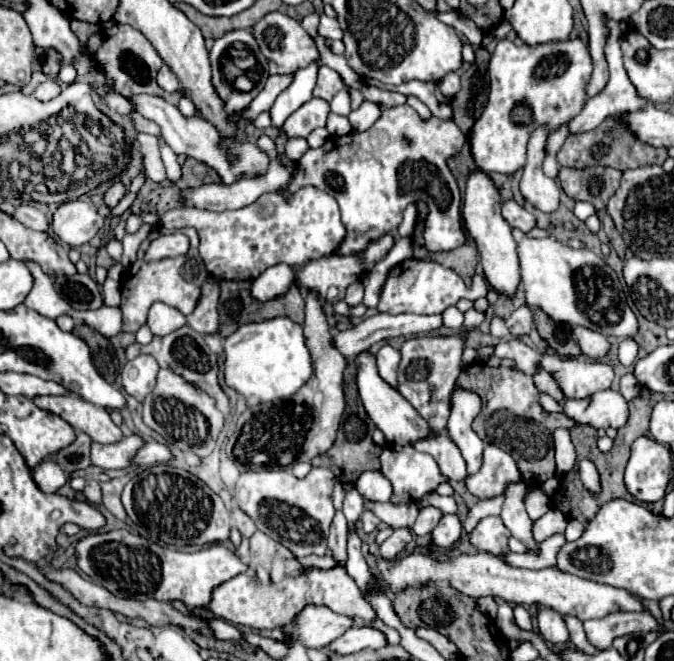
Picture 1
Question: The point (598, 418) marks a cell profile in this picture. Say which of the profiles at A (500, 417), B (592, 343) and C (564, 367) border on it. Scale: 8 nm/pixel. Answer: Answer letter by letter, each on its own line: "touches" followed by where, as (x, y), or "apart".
A: touches (570, 418)
B: apart
C: touches (587, 396)

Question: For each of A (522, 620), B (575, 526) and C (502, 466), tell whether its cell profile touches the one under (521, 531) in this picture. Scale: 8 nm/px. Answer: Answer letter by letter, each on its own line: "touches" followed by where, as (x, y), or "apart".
A: apart
B: apart
C: touches (508, 483)

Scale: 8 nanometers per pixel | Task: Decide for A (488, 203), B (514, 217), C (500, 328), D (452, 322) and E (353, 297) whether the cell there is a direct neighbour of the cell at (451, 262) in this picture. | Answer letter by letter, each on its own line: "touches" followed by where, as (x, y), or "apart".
A: touches (477, 252)
B: apart
C: apart
D: apart
E: apart

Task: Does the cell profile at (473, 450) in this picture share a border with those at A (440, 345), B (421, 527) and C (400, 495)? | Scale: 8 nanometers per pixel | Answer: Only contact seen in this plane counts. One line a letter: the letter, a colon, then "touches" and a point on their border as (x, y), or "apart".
A: touches (449, 406)
B: apart
C: apart

